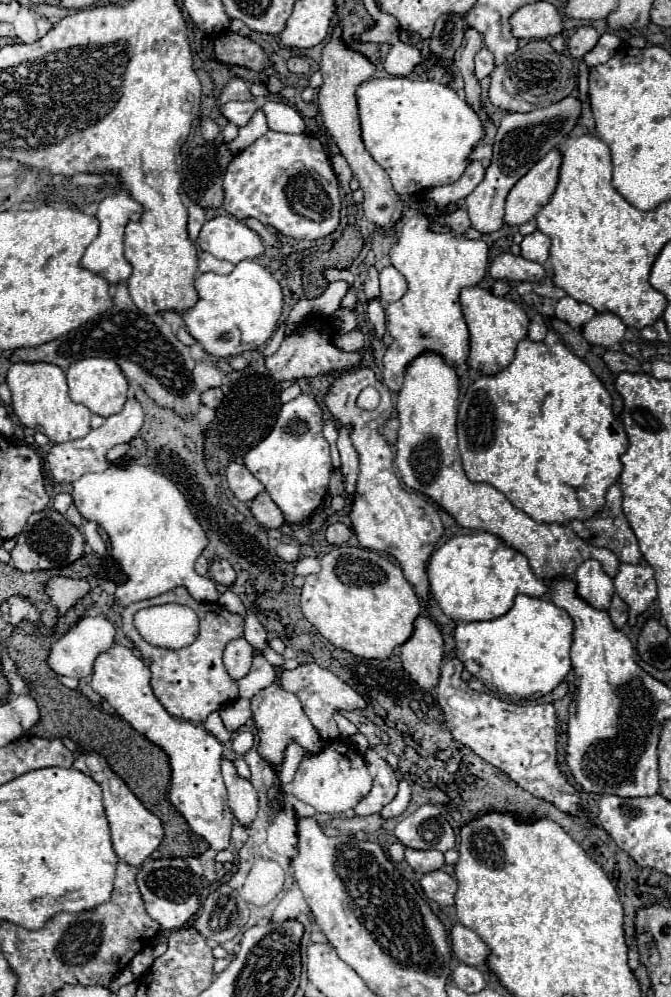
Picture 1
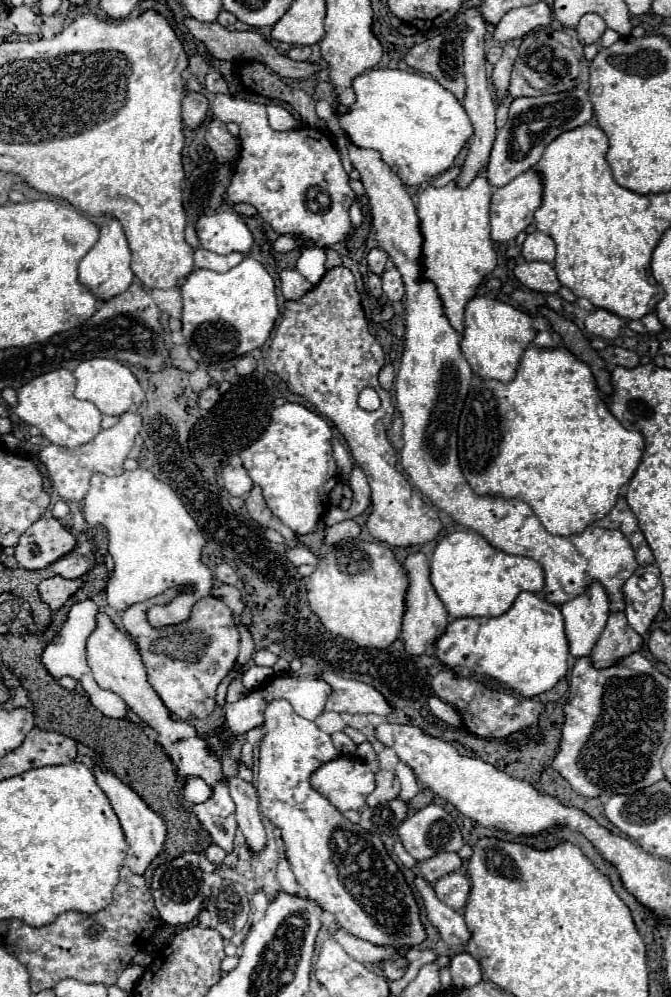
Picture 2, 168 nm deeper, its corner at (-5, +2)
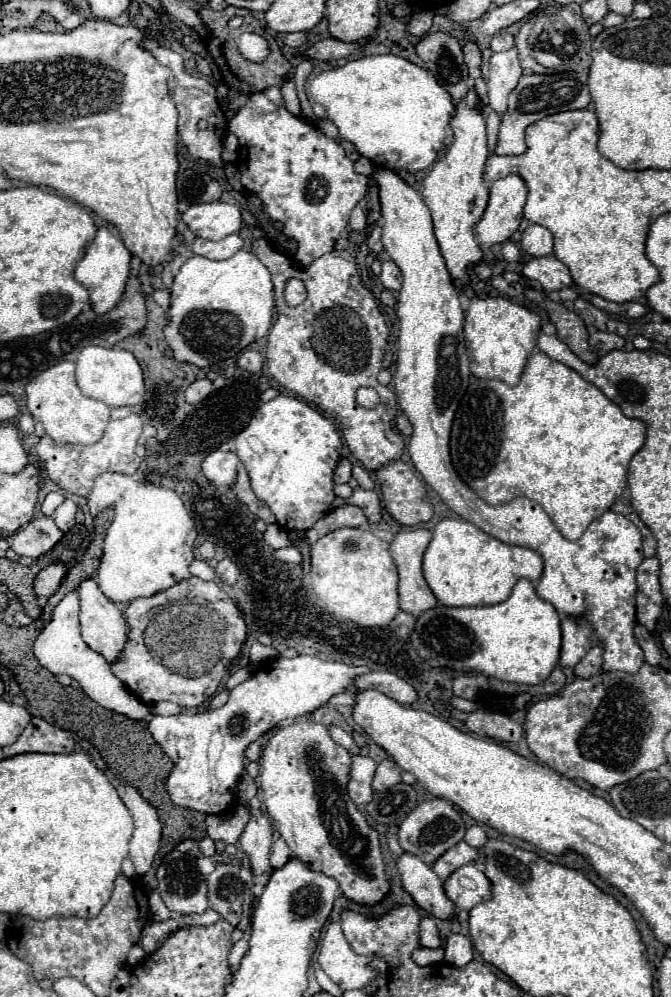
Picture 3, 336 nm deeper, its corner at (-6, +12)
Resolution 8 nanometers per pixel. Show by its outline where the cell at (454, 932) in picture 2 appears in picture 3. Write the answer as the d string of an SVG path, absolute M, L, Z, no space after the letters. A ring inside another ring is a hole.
M405 853L399 857L397 867L405 891L411 893L421 909L425 909L435 919L455 919L455 903L447 899L443 891L443 881L431 871L427 863L423 863L419 857Z

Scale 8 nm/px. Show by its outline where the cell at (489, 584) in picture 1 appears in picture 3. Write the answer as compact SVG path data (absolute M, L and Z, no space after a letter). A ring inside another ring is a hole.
M443 519L433 529L433 539L425 551L423 575L441 605L497 605L511 595L519 579L539 581L543 575L543 559L537 551L507 545L465 519Z

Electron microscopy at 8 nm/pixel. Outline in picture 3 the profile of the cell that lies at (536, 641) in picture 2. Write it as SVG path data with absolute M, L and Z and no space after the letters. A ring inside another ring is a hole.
M521 579L507 601L489 607L445 607L425 611L415 625L411 645L423 661L459 673L479 671L509 683L543 683L559 663L561 623L557 609L535 595L531 581Z

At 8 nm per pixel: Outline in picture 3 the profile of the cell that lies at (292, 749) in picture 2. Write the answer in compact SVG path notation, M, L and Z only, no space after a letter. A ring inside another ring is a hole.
M299 717L273 731L263 749L259 781L265 807L293 855L309 869L333 877L345 899L371 907L385 901L391 881L385 875L377 831L367 825L347 795L349 765L349 751L331 739L325 725Z

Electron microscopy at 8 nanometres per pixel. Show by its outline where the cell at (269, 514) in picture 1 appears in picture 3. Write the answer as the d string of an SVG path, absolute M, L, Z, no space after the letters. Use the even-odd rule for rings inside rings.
M239 465L239 475L237 475L237 481L233 485L239 501L243 501L259 519L263 519L265 523L275 523L275 515L271 513L271 509L267 509L267 505L263 505L263 501L259 501L251 489L251 483L249 483L249 475L245 471L243 465Z

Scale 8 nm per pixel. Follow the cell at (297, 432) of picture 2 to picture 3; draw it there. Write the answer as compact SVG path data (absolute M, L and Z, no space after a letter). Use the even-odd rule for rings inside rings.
M279 395L263 403L249 421L247 429L235 437L235 445L237 445L237 457L241 459L251 477L253 493L263 503L267 503L267 507L273 511L281 527L305 531L313 527L329 511L329 505L335 499L333 469L341 459L343 441L337 427L329 419L325 419L319 411L315 411L311 405L289 395Z

